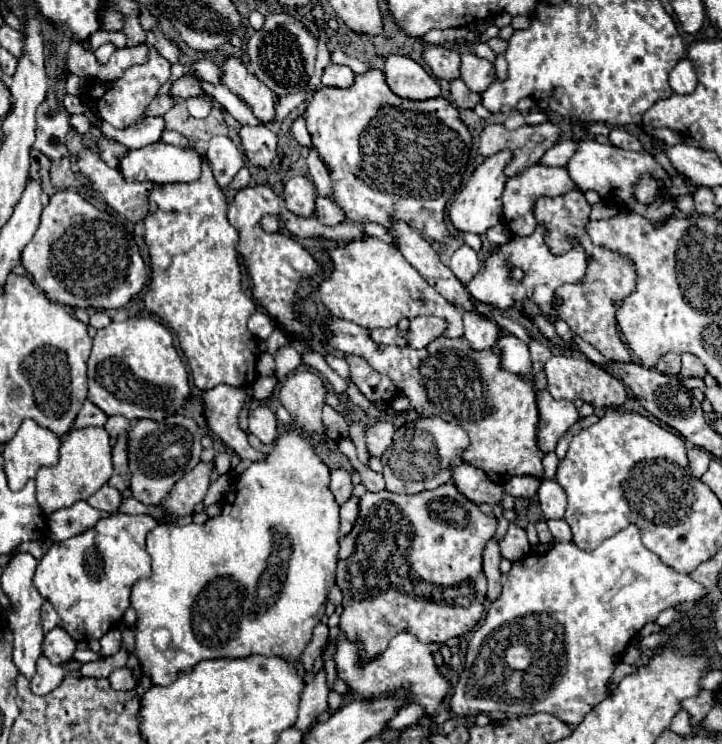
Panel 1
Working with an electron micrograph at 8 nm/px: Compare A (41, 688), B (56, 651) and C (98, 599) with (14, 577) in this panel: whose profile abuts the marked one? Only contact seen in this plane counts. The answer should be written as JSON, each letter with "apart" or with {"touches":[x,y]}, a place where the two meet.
{"A":{"touches":[35,666]},"B":{"touches":[42,643]},"C":{"touches":[33,582]}}

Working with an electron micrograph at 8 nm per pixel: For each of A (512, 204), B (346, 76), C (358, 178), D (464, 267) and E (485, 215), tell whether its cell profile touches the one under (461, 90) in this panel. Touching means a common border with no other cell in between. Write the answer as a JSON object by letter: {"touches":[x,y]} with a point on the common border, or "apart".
{"A":"apart","B":"apart","C":{"touches":[455,105]},"D":"apart","E":"apart"}

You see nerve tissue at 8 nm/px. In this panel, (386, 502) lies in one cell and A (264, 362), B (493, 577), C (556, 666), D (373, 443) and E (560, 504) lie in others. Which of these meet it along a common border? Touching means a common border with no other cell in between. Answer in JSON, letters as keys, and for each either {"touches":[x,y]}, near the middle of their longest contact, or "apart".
{"A":"apart","B":{"touches":[482,569]},"C":{"touches":[479,621]},"D":"apart","E":"apart"}

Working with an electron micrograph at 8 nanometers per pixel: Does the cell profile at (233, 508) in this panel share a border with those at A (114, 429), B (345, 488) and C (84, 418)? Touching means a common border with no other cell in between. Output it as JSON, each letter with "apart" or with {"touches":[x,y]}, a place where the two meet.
{"A":"apart","B":{"touches":[330,490]},"C":"apart"}

